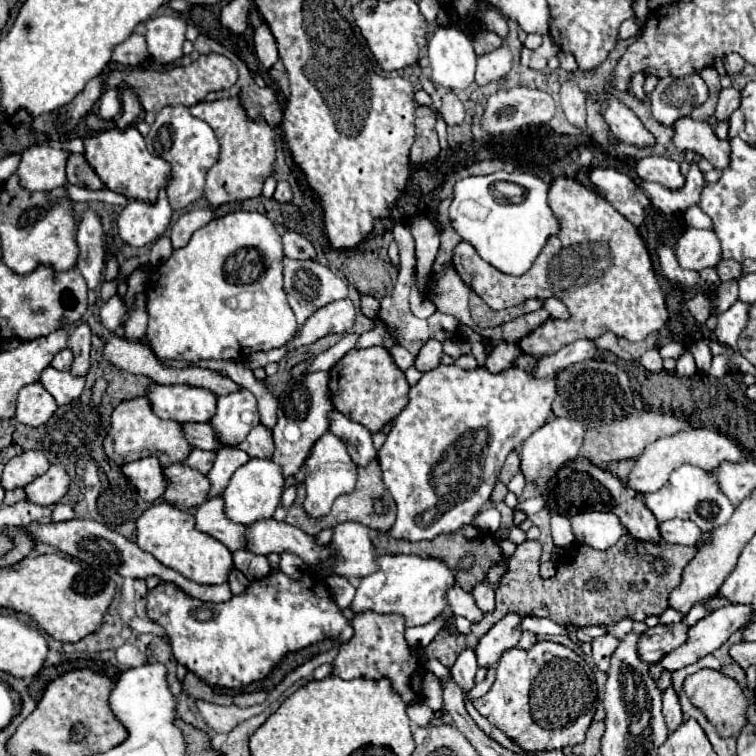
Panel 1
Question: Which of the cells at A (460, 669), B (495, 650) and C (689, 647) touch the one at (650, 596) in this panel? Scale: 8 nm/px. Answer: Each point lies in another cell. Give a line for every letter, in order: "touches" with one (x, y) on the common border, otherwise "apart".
A: touches (459, 653)
B: touches (495, 623)
C: apart

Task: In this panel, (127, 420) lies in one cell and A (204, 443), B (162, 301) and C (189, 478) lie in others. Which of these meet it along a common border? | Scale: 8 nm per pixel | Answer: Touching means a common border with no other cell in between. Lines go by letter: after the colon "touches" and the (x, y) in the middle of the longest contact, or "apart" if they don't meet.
A: touches (183, 437)
B: apart
C: touches (174, 463)

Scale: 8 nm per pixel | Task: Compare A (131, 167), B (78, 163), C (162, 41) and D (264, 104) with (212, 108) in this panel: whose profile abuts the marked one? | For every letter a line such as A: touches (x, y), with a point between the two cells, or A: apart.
A: apart
B: apart
C: apart
D: touches (244, 109)

